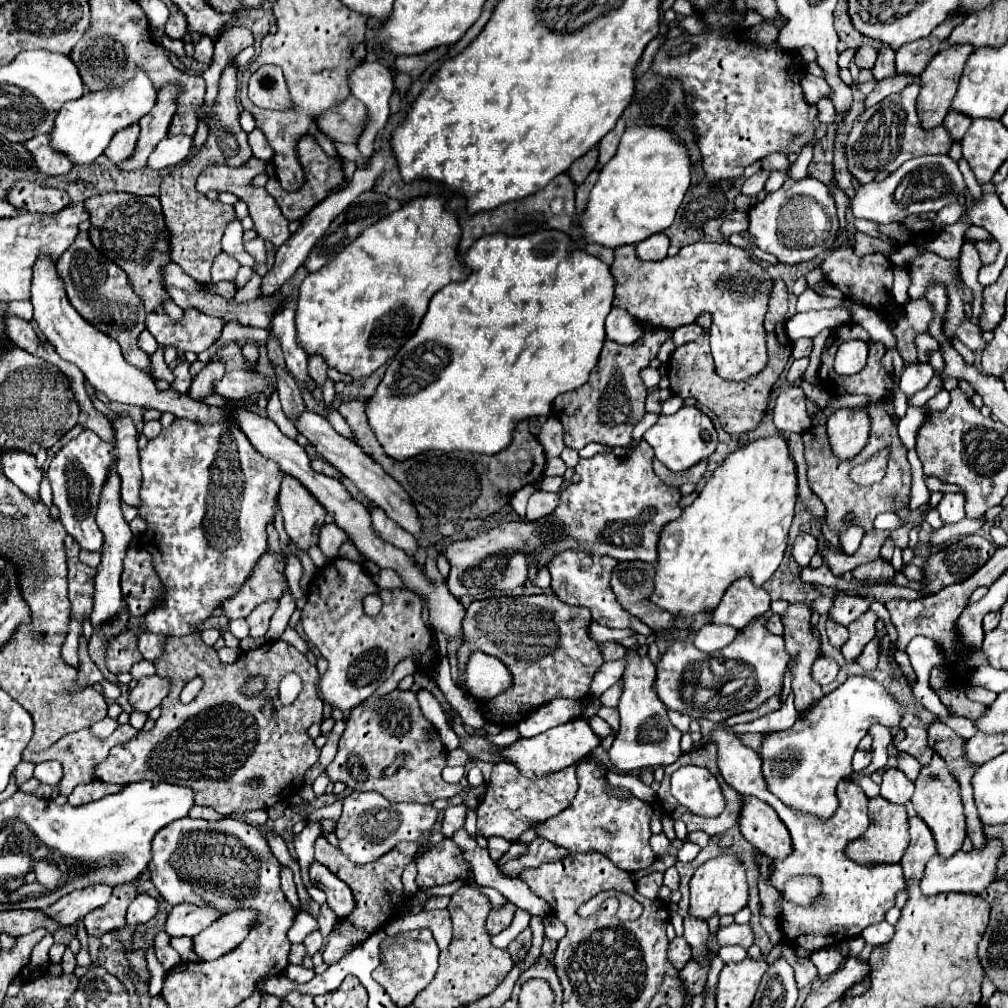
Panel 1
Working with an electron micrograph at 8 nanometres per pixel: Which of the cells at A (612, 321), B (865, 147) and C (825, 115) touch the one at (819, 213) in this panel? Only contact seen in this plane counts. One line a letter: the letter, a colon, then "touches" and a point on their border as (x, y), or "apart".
A: apart
B: apart
C: apart

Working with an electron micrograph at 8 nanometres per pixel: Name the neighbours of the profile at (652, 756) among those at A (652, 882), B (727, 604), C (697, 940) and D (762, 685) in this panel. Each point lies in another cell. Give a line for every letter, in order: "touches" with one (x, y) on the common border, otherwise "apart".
A: apart
B: apart
C: apart
D: touches (655, 692)

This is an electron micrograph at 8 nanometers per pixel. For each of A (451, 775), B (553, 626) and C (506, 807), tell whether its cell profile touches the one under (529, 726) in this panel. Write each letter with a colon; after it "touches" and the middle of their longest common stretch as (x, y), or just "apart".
A: apart
B: touches (548, 702)
C: apart

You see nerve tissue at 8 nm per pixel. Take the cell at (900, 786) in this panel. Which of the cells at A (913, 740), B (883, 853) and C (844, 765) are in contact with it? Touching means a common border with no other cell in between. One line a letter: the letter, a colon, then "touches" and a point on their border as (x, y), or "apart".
A: apart
B: touches (891, 802)
C: apart

